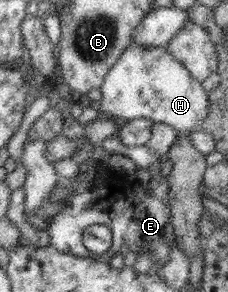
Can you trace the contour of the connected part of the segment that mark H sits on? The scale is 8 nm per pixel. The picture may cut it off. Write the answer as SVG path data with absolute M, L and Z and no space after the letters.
M131 44L99 87L101 97L95 107L101 116L127 120L146 118L166 123L176 131L195 131L208 115L207 91L174 58L166 47L144 49Z

